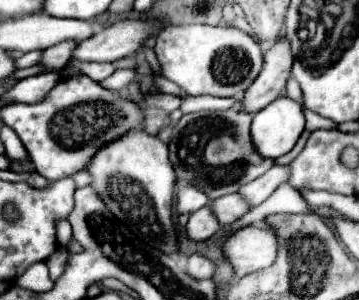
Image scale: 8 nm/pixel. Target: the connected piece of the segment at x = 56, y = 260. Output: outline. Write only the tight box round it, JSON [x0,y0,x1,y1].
[46,246,68,282]

